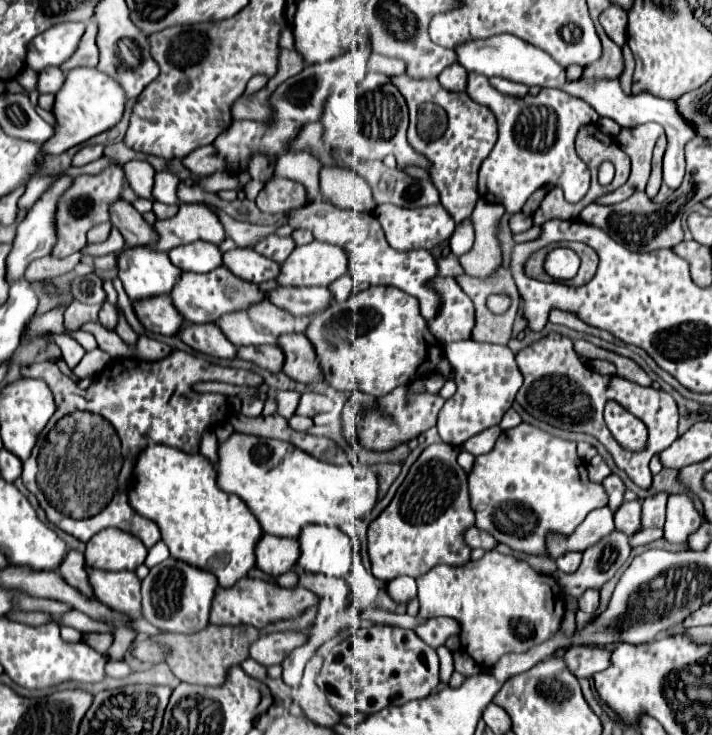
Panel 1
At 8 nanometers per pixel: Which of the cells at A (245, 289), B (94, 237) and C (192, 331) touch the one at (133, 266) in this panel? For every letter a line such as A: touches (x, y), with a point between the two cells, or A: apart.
A: touches (175, 284)
B: apart
C: apart

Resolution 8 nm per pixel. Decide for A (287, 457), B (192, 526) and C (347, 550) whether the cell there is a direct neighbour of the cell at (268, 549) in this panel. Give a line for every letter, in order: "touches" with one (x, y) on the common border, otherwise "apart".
A: touches (280, 537)
B: touches (255, 548)
C: touches (299, 554)

